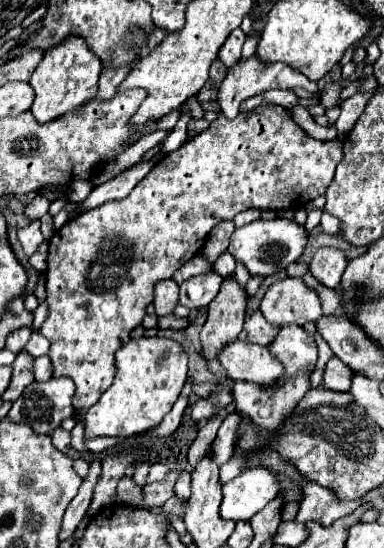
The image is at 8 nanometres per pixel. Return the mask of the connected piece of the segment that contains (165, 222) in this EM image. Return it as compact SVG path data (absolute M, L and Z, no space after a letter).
M258 105L250 111L240 111L236 115L236 119L224 119L222 111L218 113L218 117L210 123L208 129L204 129L202 133L198 133L194 139L186 141L182 147L178 147L176 151L164 155L154 167L152 171L134 187L134 191L120 201L108 201L92 211L82 211L82 215L70 219L66 225L62 225L50 239L50 249L48 249L48 267L46 267L46 301L50 305L50 315L44 321L44 325L40 327L40 333L50 339L52 347L50 347L50 359L54 365L54 375L64 375L70 377L76 383L76 395L74 395L74 411L88 411L102 395L104 389L108 389L112 385L112 379L116 377L116 349L120 345L124 345L130 339L130 331L134 327L138 327L142 323L142 317L146 315L146 307L152 303L152 291L154 291L154 283L168 279L176 269L180 269L188 259L192 259L202 245L206 243L206 237L210 233L210 229L214 225L218 225L224 219L234 219L236 213L246 211L246 209L272 209L272 201L274 201L274 209L282 211L282 209L300 209L306 203L310 203L312 199L316 199L318 195L324 195L330 181L334 179L334 169L342 159L342 143L338 139L334 141L318 141L308 137L292 119L290 111L282 105Z

